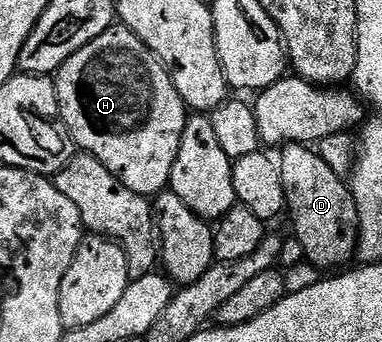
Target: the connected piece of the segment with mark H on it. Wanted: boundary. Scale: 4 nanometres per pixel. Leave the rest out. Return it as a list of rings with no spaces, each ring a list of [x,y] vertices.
[[[115,26],[108,29],[104,34],[100,34],[100,38],[92,38],[92,42],[88,42],[88,46],[76,50],[76,54],[72,54],[72,58],[68,58],[68,62],[60,65],[54,85],[58,91],[58,112],[70,132],[71,140],[85,155],[95,156],[117,180],[124,182],[124,186],[128,186],[128,190],[132,190],[136,194],[153,198],[159,192],[167,191],[172,166],[176,162],[176,154],[180,150],[180,138],[184,138],[184,126],[188,119],[188,109],[186,103],[180,98],[180,94],[162,61],[148,50],[148,46],[144,46],[144,42],[140,42],[140,38],[136,38],[136,34],[132,34],[130,29],[125,26]]]

